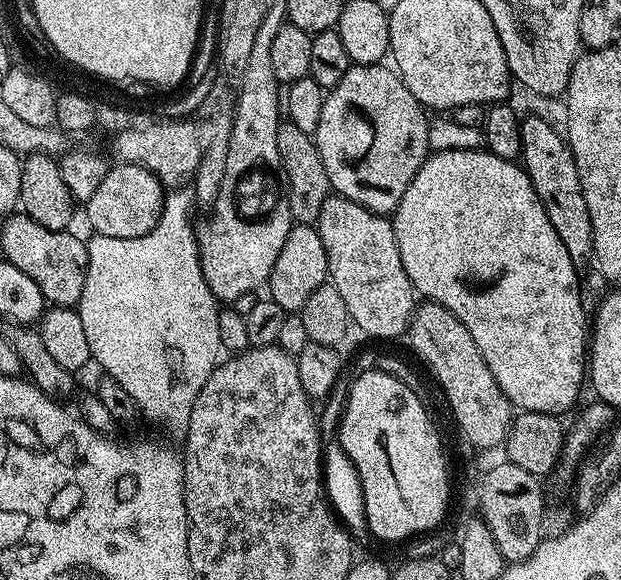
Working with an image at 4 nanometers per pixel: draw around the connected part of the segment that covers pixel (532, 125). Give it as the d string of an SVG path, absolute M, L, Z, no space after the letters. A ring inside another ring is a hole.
M526 116L521 122L520 160L547 211L547 219L551 219L551 227L559 231L559 239L563 239L563 247L567 247L567 255L571 255L576 265L585 267L593 257L591 215L587 211L587 199L583 199L579 171L568 140L558 130L557 133L543 118Z

